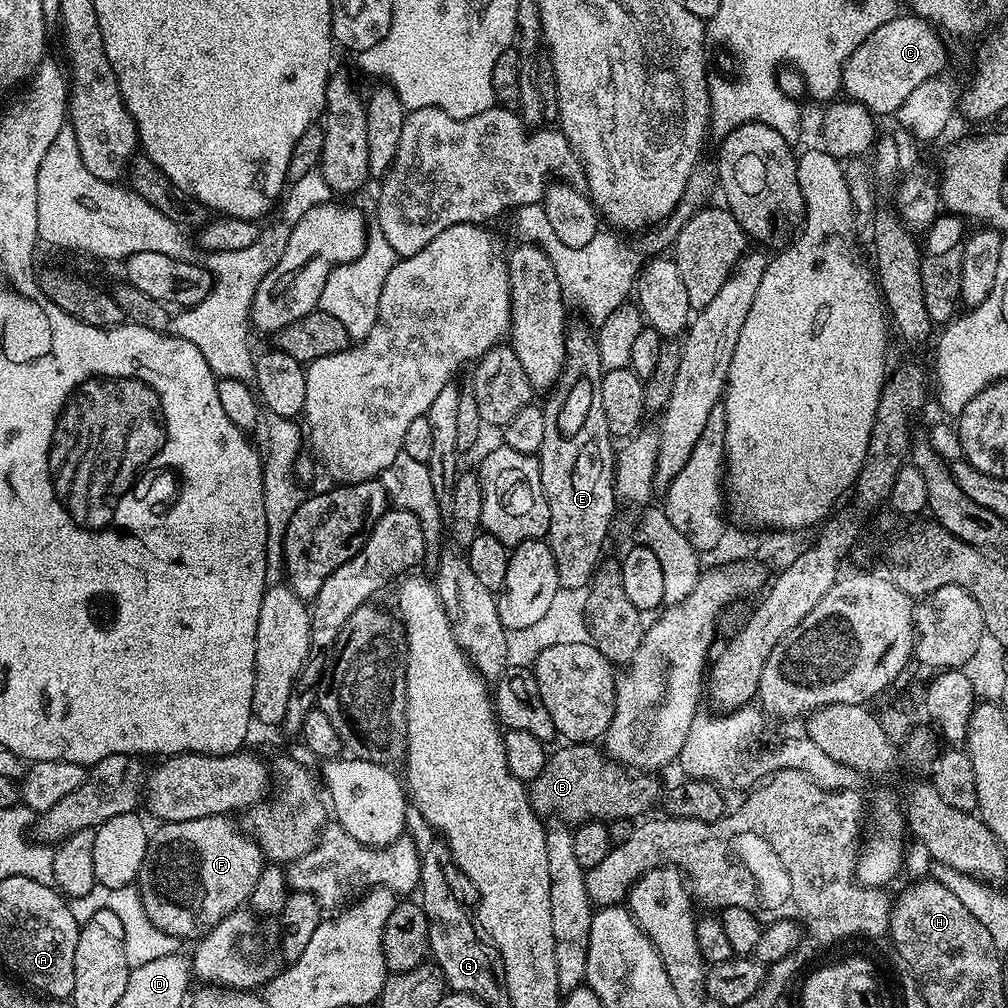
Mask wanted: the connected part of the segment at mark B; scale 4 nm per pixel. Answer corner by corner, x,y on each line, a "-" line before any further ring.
568,742
563,746
565,748
549,755
548,761
542,766
542,774
538,774
538,778
527,785
528,800
537,816
557,816
560,819
557,821
575,826
585,824
588,820
611,822
640,818
651,813
655,804
657,807
662,796
662,787
652,777
655,775
644,770
629,770
595,743

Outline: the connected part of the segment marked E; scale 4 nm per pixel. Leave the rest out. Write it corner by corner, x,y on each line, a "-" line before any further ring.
580,322
567,329
564,333
564,345
566,346
566,354
564,355
564,369
560,371
560,378
556,382
556,387
551,389
547,399
548,404
543,405
544,413
546,414
546,431
542,437
542,446
538,453
540,461
540,477
542,478
542,490
544,497
548,503
548,534
547,542
550,550
556,559
558,566
558,578
560,579
561,589
568,590
568,588
583,589
585,585
591,581
592,576
596,573
598,563
601,561
602,555
600,551
604,548
604,539
608,536
608,527
612,524
612,515
616,512
616,504
618,505
618,497
616,495
616,458
614,455
614,438
610,434
610,430
606,426
606,414
602,414
602,398
600,397
600,377
602,369
600,367
600,359
598,358
598,342
596,341
596,333
587,323

